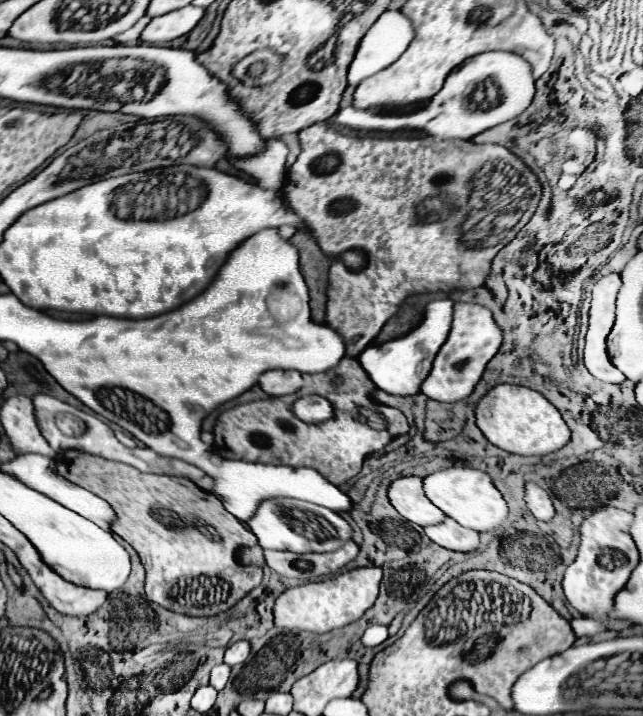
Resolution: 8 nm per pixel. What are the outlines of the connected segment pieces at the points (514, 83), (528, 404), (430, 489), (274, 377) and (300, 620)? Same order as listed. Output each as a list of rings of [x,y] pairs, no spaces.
[[[487,51],[467,59],[461,67],[453,69],[445,79],[443,89],[431,99],[429,107],[409,115],[377,115],[369,109],[345,107],[335,115],[335,123],[355,131],[397,131],[397,129],[421,129],[433,137],[441,139],[473,139],[475,135],[515,119],[521,115],[535,95],[535,81],[531,77],[531,65],[515,55],[505,51]]]
[[[497,385],[477,405],[477,427],[499,449],[515,455],[547,455],[565,447],[571,431],[555,405],[523,385]]]
[[[449,467],[425,477],[425,495],[437,505],[445,515],[453,517],[459,525],[475,531],[493,531],[509,515],[507,503],[497,487],[493,487],[491,477],[485,471],[473,467]]]
[[[267,371],[259,377],[261,389],[271,397],[281,397],[295,393],[303,387],[303,379],[299,371]]]
[[[361,567],[345,571],[333,579],[319,583],[307,583],[301,587],[287,589],[275,603],[275,627],[279,629],[301,629],[311,633],[327,633],[339,629],[337,625],[349,625],[363,617],[363,613],[375,603],[379,595],[383,571],[381,567]]]

